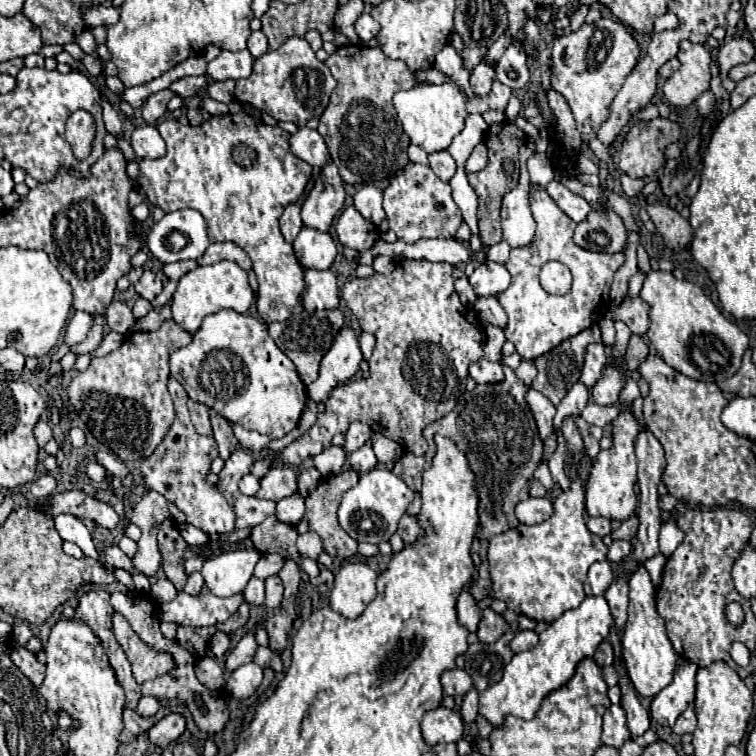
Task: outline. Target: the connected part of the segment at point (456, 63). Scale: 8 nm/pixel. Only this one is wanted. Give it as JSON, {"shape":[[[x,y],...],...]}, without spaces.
{"shape":[[[447,44],[447,46],[437,54],[435,68],[441,70],[443,74],[451,76],[453,82],[467,94],[467,98],[473,98],[473,96],[475,96],[473,90],[471,90],[471,86],[469,86],[469,72],[465,70],[463,60],[459,58],[457,50],[455,50],[451,44]]]}

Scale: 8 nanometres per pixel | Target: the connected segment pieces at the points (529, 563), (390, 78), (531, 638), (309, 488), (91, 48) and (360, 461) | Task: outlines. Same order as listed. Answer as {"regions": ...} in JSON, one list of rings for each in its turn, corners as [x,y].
{"regions":[[[[573,478],[571,488],[567,492],[561,492],[555,502],[553,502],[553,516],[537,526],[525,526],[519,524],[517,528],[511,528],[509,532],[503,532],[501,536],[495,536],[489,542],[487,550],[487,560],[489,560],[489,576],[493,582],[493,588],[489,590],[487,598],[503,600],[509,610],[515,614],[523,614],[535,622],[545,622],[551,624],[557,620],[565,610],[577,608],[583,598],[583,582],[587,578],[587,570],[593,562],[605,560],[607,556],[607,546],[603,544],[601,536],[593,534],[585,526],[585,486],[581,478]]],[[[347,44],[337,48],[325,62],[337,80],[329,106],[319,118],[319,134],[329,146],[331,160],[337,164],[341,178],[347,184],[373,184],[393,178],[409,164],[409,136],[397,118],[391,98],[399,90],[417,86],[415,74],[403,60],[391,60],[381,48],[365,48]]],[[[523,630],[523,632],[517,632],[515,638],[511,640],[511,650],[517,654],[517,652],[525,652],[525,650],[531,650],[533,646],[537,644],[537,634],[533,630]]],[[[307,468],[301,470],[297,480],[299,480],[299,494],[305,498],[309,496],[309,492],[313,492],[313,488],[317,488],[317,484],[321,482],[321,474],[315,468]]],[[[85,28],[83,32],[79,32],[75,36],[75,42],[81,46],[83,52],[87,52],[87,54],[91,54],[91,56],[97,58],[97,54],[95,54],[95,38],[93,38],[93,32],[89,28]]],[[[365,444],[361,450],[349,454],[349,462],[351,462],[353,470],[357,470],[357,472],[361,472],[361,474],[373,470],[373,468],[379,464],[379,462],[377,462],[377,456],[375,456],[375,452],[373,452],[373,448],[371,448],[369,444]]]]}

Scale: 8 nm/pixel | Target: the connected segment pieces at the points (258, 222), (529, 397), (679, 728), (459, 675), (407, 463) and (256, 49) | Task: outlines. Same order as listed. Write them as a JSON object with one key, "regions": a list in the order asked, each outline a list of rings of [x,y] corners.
{"regions":[[[[245,112],[209,116],[197,128],[177,122],[179,120],[163,120],[157,126],[163,140],[167,142],[167,154],[159,160],[139,162],[137,184],[145,190],[147,200],[151,200],[153,206],[161,206],[163,212],[175,212],[185,206],[199,210],[207,220],[211,242],[235,242],[249,254],[249,258],[253,260],[253,272],[257,274],[259,282],[257,310],[267,324],[285,322],[291,314],[299,314],[303,310],[299,300],[305,286],[303,268],[293,254],[293,246],[287,244],[283,234],[279,232],[279,218],[285,206],[299,200],[313,168],[289,152],[289,132],[281,130],[279,126],[267,126],[265,122]]],[[[529,388],[525,394],[525,400],[533,412],[533,418],[539,428],[541,440],[547,440],[547,436],[553,432],[553,416],[555,416],[555,406],[545,398],[541,392]]],[[[689,706],[689,708],[687,708],[687,710],[677,718],[677,722],[675,722],[675,726],[673,726],[673,732],[681,736],[681,734],[687,734],[687,732],[693,732],[695,726],[697,726],[695,708]]],[[[453,668],[441,674],[441,686],[443,686],[443,692],[449,696],[457,696],[457,694],[463,696],[473,688],[473,682],[465,670]]],[[[411,452],[404,453],[392,472],[403,478],[407,486],[414,492],[420,492],[422,487],[422,471],[425,470],[426,460],[424,456],[415,456]]],[[[261,30],[253,32],[251,38],[249,38],[249,42],[247,42],[247,48],[249,48],[249,52],[251,52],[253,58],[263,56],[263,54],[269,50],[269,48],[267,48],[267,36],[265,36]]]]}

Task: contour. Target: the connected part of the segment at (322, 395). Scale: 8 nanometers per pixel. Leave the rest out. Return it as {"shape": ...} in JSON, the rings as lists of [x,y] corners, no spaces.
{"shape":[[[343,328],[337,334],[331,350],[321,360],[319,378],[307,386],[309,398],[313,402],[325,402],[335,386],[355,376],[361,360],[363,356],[361,356],[357,334],[351,328]]]}

